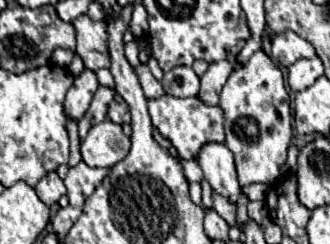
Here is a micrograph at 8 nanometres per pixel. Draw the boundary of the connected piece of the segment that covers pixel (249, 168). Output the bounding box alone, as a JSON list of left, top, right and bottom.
[219,51,291,185]

